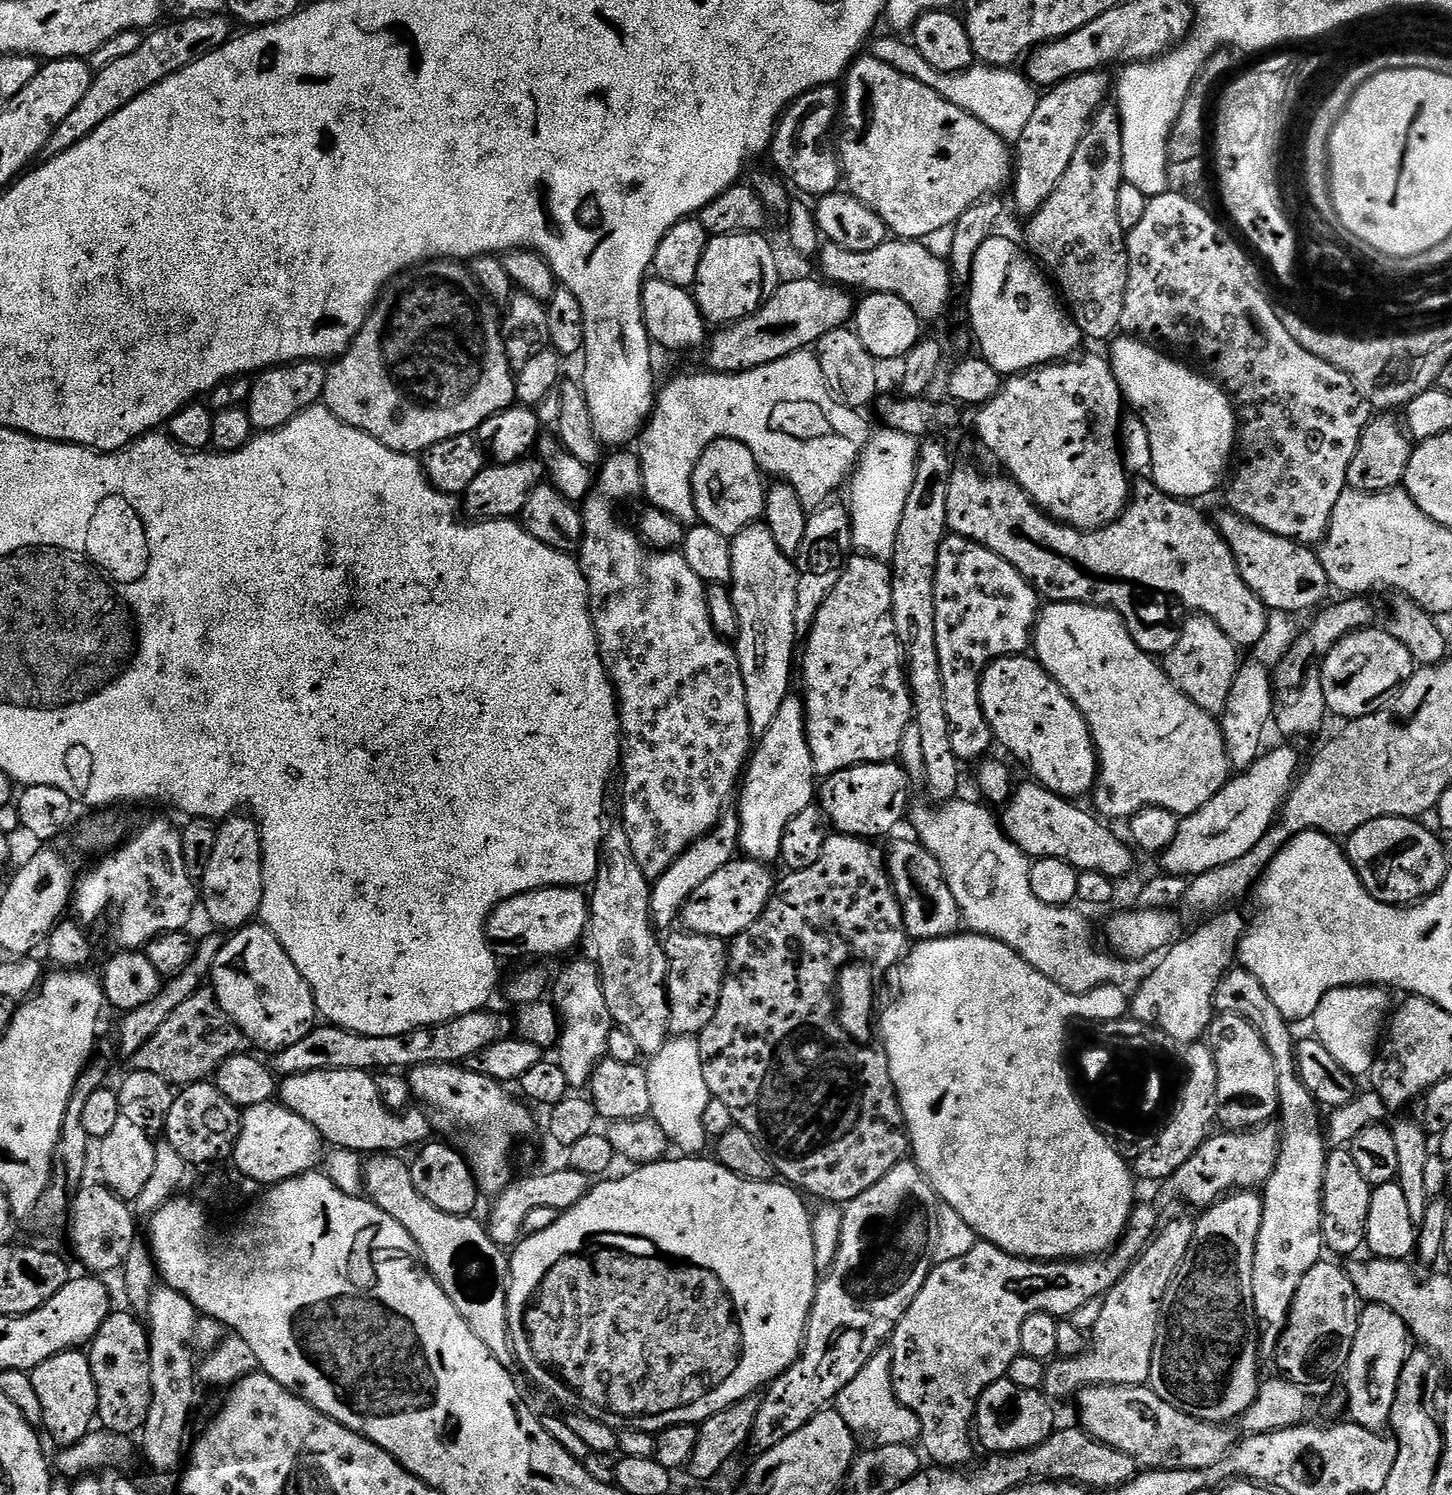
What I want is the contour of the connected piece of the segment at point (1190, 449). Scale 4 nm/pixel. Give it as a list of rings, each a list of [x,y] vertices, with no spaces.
[[[1121,335],[1111,343],[1110,347],[1112,347],[1112,356],[1109,355],[1108,360],[1112,366],[1112,373],[1127,405],[1133,407],[1142,418],[1148,436],[1152,483],[1159,486],[1166,495],[1177,498],[1210,495],[1219,486],[1220,479],[1228,468],[1228,459],[1231,456],[1233,459],[1234,449],[1238,444],[1238,409],[1232,397],[1215,379],[1207,375],[1199,376],[1194,369],[1171,360],[1167,356],[1169,355],[1167,351],[1158,349],[1139,337]]]

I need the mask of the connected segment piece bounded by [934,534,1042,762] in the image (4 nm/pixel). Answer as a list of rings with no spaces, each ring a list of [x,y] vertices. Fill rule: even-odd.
[[[945,535],[938,550],[938,566],[934,578],[934,630],[938,642],[938,662],[942,670],[942,690],[946,694],[950,742],[954,745],[954,754],[962,762],[979,761],[994,748],[992,728],[980,705],[980,680],[984,677],[984,671],[993,660],[1002,656],[1018,656],[1033,647],[1036,622],[1041,611],[1040,593],[1029,580],[1018,574],[1018,570],[1014,570],[1014,566],[1010,566],[1010,562],[1006,562],[1006,558],[998,558],[994,550],[986,550],[986,546],[973,540]]]

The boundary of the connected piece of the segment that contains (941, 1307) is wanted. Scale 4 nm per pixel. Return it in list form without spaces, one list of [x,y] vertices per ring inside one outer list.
[[[1140,1202],[1133,1207],[1132,1216],[1128,1220],[1127,1228],[1124,1229],[1124,1235],[1120,1237],[1119,1244],[1111,1252],[1103,1256],[1093,1256],[1083,1260],[1023,1260],[1020,1256],[1012,1256],[1008,1252],[1004,1252],[998,1246],[978,1242],[972,1250],[967,1251],[962,1257],[951,1258],[948,1262],[942,1262],[933,1267],[932,1273],[928,1275],[926,1282],[922,1286],[922,1290],[918,1290],[914,1302],[910,1302],[910,1310],[906,1310],[902,1322],[896,1324],[896,1329],[892,1331],[890,1337],[893,1392],[896,1395],[897,1401],[902,1406],[908,1407],[918,1416],[918,1422],[921,1423],[919,1443],[921,1445],[924,1444],[924,1448],[922,1447],[923,1455],[927,1459],[929,1456],[932,1459],[931,1463],[933,1465],[949,1470],[960,1470],[969,1463],[967,1460],[972,1456],[972,1440],[974,1444],[972,1431],[974,1428],[976,1404],[980,1401],[980,1396],[991,1384],[1007,1377],[1014,1358],[1021,1355],[1020,1339],[1022,1338],[1022,1322],[1026,1322],[1026,1318],[1030,1314],[1038,1314],[1039,1312],[1045,1312],[1057,1318],[1071,1318],[1081,1306],[1086,1306],[1086,1302],[1094,1302],[1095,1300],[1101,1299],[1127,1274],[1132,1263],[1143,1254],[1145,1244],[1152,1239],[1157,1228],[1158,1223],[1156,1224],[1155,1210],[1150,1205]]]

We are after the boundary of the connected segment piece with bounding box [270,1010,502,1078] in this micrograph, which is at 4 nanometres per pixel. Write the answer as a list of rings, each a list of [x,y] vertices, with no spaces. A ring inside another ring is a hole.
[[[489,1010],[462,1014],[445,1024],[422,1026],[406,1034],[390,1034],[390,1038],[370,1038],[347,1032],[335,1026],[317,1026],[306,1038],[286,1046],[271,1057],[270,1067],[277,1077],[306,1074],[314,1070],[411,1070],[431,1064],[460,1064],[478,1050],[486,1050],[495,1040],[501,1039],[500,1024]],[[404,1068],[404,1069],[400,1069]]]

